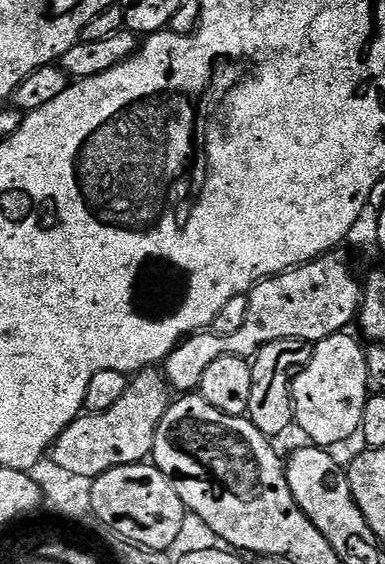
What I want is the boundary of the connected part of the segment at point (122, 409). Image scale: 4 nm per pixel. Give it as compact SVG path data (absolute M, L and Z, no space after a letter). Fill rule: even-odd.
M143 368L128 382L124 396L112 409L103 414L80 415L68 425L55 439L50 459L61 469L91 480L109 469L144 462L152 451L157 425L170 407L169 393L169 385L158 368Z

